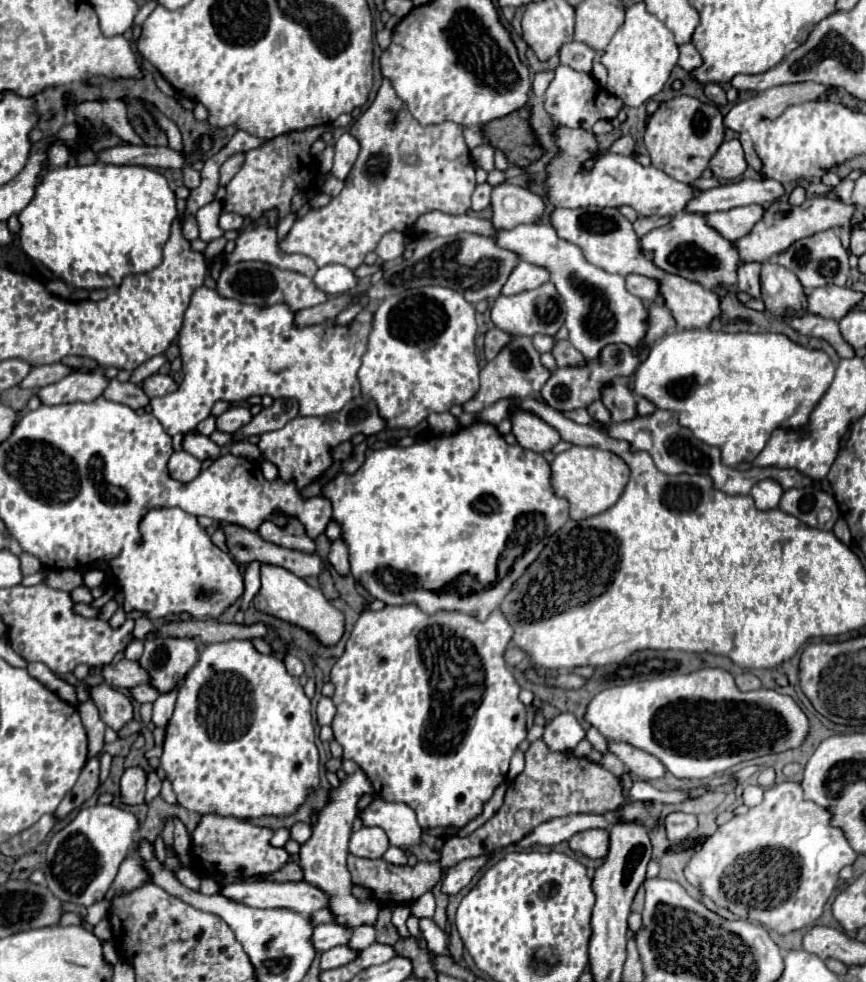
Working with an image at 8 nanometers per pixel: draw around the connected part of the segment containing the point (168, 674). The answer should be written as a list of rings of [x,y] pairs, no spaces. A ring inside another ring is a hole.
[[[153,637],[145,641],[139,663],[153,677],[151,685],[167,693],[197,663],[197,655],[197,643],[191,637]]]

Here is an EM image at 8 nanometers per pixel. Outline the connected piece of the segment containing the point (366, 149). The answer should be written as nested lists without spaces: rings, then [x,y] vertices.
[[[383,79],[377,97],[369,105],[369,109],[351,125],[349,133],[361,145],[361,153],[355,161],[355,175],[351,171],[351,175],[345,179],[343,191],[337,197],[333,197],[329,205],[321,209],[311,209],[307,215],[293,223],[287,237],[279,241],[279,247],[285,253],[307,255],[317,263],[317,267],[341,263],[349,269],[357,269],[363,265],[365,255],[375,249],[375,245],[387,231],[401,231],[413,237],[413,221],[417,219],[417,213],[437,209],[443,213],[463,215],[471,209],[471,193],[477,183],[469,149],[463,139],[463,125],[451,121],[439,125],[421,125],[409,113],[407,103],[399,99],[391,81]]]

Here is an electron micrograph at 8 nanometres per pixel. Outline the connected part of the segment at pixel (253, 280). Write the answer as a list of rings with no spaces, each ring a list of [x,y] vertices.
[[[239,261],[233,265],[225,265],[221,269],[221,275],[217,279],[215,291],[225,299],[235,299],[239,303],[257,305],[257,307],[271,307],[277,303],[289,305],[289,309],[295,313],[305,307],[315,307],[327,301],[327,295],[319,291],[311,277],[305,277],[297,271],[281,271],[269,263],[261,261]]]

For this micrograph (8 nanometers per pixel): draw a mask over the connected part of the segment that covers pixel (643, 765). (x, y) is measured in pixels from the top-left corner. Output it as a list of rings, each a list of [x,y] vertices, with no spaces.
[[[609,743],[609,751],[617,753],[619,759],[623,759],[623,765],[627,767],[629,773],[639,775],[645,781],[657,779],[665,773],[665,767],[661,765],[661,761],[653,755],[649,755],[647,751],[635,749],[633,745],[627,743]]]

